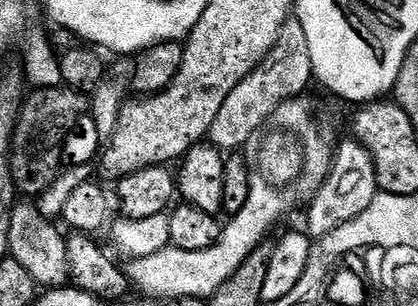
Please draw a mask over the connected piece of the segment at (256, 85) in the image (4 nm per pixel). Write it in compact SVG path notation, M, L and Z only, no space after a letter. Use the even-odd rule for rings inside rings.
M292 16L264 61L241 80L230 96L226 96L226 104L222 104L218 116L214 116L214 124L208 130L207 141L221 152L239 151L283 102L299 98L307 91L304 89L311 78L313 81L314 46L308 43L308 34L303 24L296 16Z

